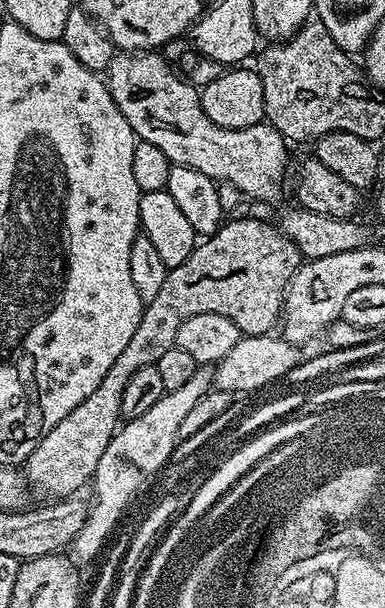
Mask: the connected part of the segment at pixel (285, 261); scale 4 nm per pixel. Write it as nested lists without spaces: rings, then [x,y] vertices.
[[[256,218],[225,221],[220,229],[207,235],[186,260],[169,269],[158,296],[145,305],[138,329],[130,336],[130,344],[126,344],[122,356],[110,364],[110,372],[102,376],[102,384],[98,384],[70,416],[54,424],[54,428],[42,436],[34,452],[30,452],[26,477],[31,489],[45,494],[48,500],[79,495],[80,489],[91,483],[98,460],[102,460],[102,452],[106,452],[106,444],[116,435],[121,421],[121,396],[130,376],[138,372],[138,368],[154,366],[164,353],[175,347],[182,320],[202,316],[202,312],[214,312],[226,316],[226,320],[234,320],[241,335],[267,334],[275,322],[277,325],[281,321],[284,290],[301,261],[298,248],[279,228]]]

